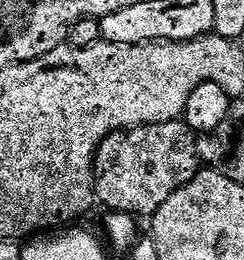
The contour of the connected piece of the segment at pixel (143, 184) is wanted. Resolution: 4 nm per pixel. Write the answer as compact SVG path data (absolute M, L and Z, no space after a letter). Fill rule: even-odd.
M185 120L169 121L163 125L141 125L135 129L119 129L108 135L100 143L94 154L94 192L97 200L107 205L107 210L116 213L129 213L135 218L153 218L154 212L172 196L177 189L184 187L200 171L199 138L195 130Z

